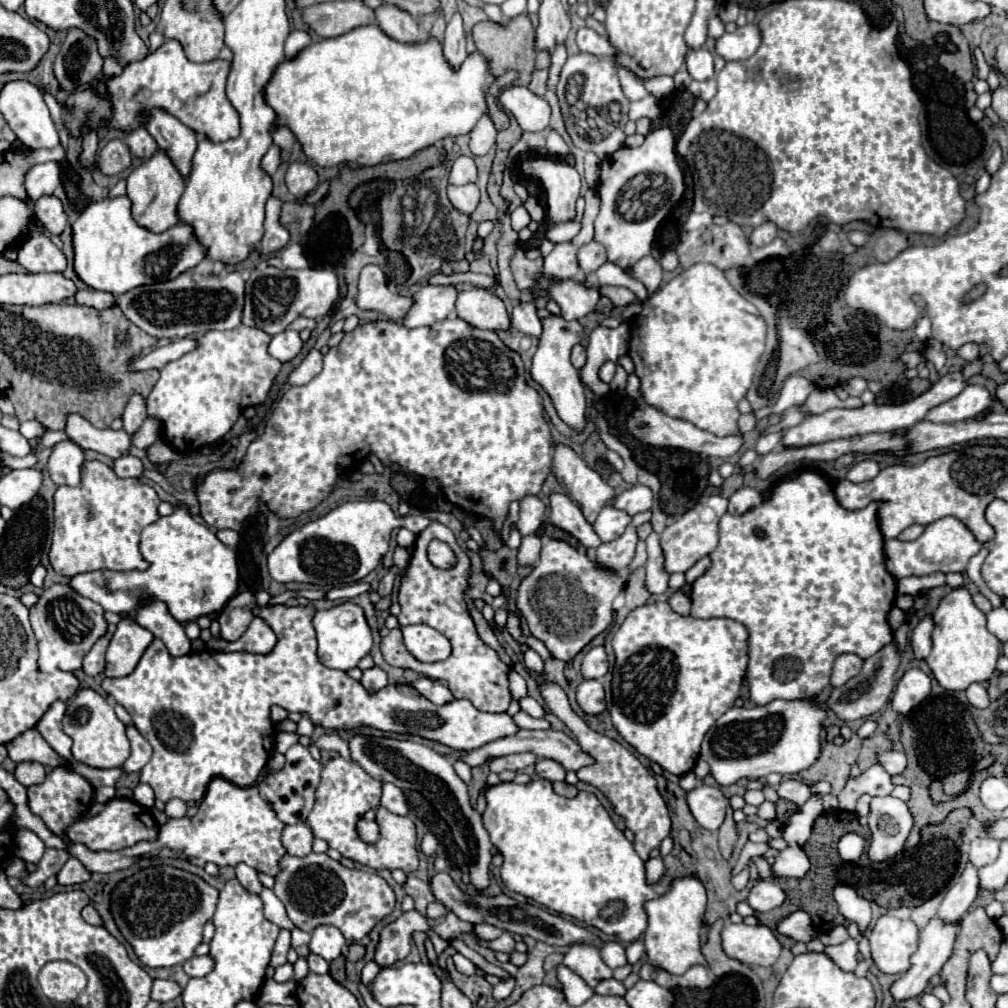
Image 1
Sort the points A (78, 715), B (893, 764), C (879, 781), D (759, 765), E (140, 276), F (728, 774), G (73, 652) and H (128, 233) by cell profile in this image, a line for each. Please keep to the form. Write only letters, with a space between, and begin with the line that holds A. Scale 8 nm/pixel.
A
B
C
D F
E H
G

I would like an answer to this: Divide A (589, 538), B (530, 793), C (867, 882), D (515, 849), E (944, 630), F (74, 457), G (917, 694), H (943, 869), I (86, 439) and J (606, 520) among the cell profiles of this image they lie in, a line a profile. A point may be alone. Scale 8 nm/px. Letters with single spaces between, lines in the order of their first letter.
A
B D
C H
E
F
G
I
J

